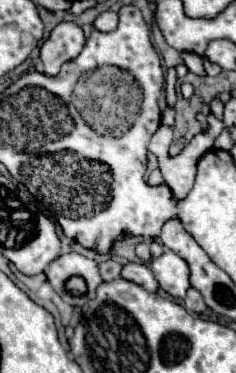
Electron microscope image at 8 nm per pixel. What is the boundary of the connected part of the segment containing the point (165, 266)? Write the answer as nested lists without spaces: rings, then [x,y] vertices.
[[[164,251],[160,257],[152,259],[150,269],[160,285],[160,289],[164,289],[168,295],[176,297],[176,299],[184,299],[186,291],[190,289],[190,269],[186,267],[186,261],[178,255],[174,255],[172,251]]]

